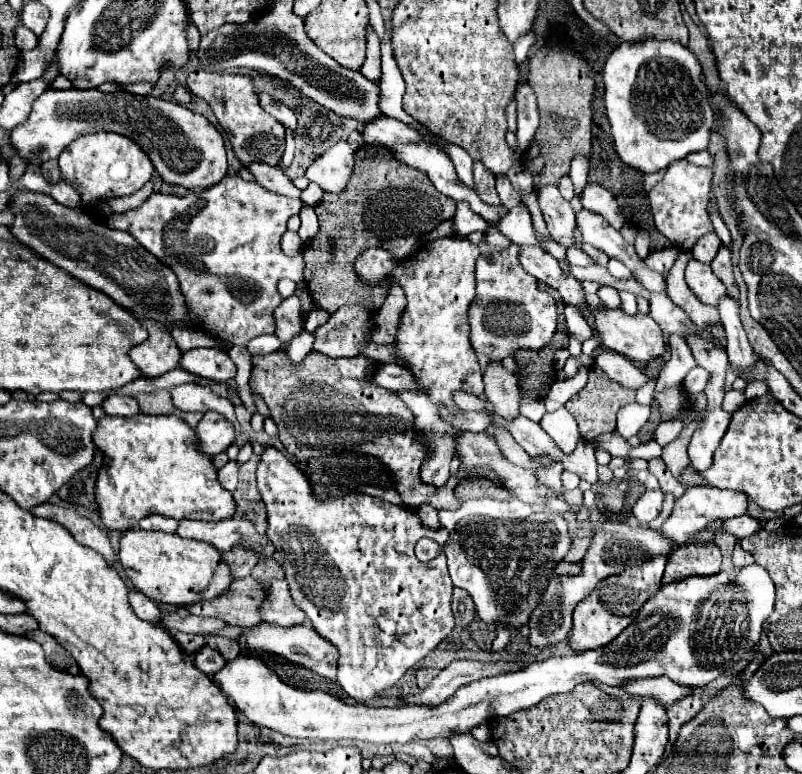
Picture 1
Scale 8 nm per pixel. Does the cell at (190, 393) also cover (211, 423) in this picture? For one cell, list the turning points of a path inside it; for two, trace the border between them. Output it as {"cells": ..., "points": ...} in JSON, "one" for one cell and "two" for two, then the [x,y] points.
{"cells":"two","points":[[204,413],[205,411],[216,411],[217,413],[223,414],[229,421],[233,422],[237,436]]}

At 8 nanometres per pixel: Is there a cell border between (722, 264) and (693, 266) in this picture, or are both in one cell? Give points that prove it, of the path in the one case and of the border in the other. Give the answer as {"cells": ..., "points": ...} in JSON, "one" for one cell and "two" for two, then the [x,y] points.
{"cells":"two","points":[[710,265],[712,267],[712,270],[714,271],[714,274],[724,283],[724,286],[727,288],[727,293]]}

